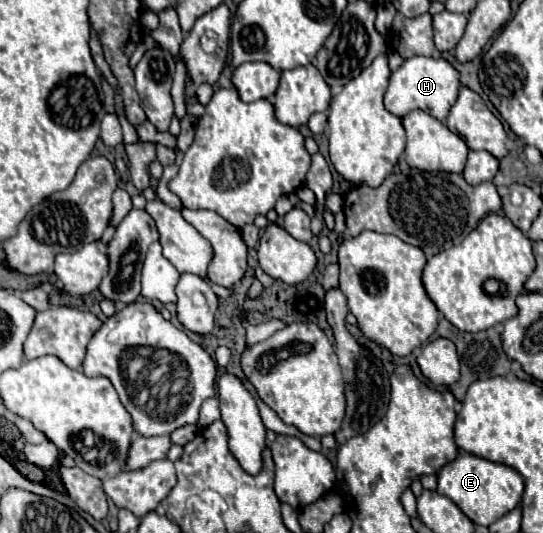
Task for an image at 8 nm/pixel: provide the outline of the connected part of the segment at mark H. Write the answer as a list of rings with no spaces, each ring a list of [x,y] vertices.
[[[411,57],[405,59],[403,65],[391,73],[389,87],[385,91],[385,109],[391,111],[395,117],[405,117],[409,111],[423,109],[431,113],[431,117],[443,121],[457,101],[459,89],[459,73],[445,61],[435,57]]]

